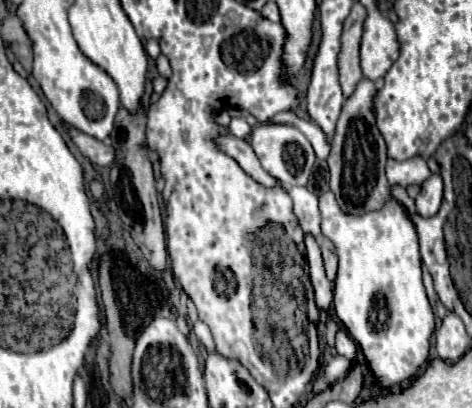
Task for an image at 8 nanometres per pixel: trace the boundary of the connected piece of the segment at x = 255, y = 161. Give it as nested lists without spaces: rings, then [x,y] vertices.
[[[221,136],[217,138],[217,144],[221,146],[221,150],[225,150],[229,156],[233,156],[237,160],[237,164],[255,180],[259,182],[261,186],[265,188],[273,188],[273,186],[281,186],[283,184],[273,178],[271,174],[267,174],[261,164],[259,164],[259,158],[255,156],[253,148],[247,144],[247,140],[241,140],[241,138],[235,138],[235,136]]]

